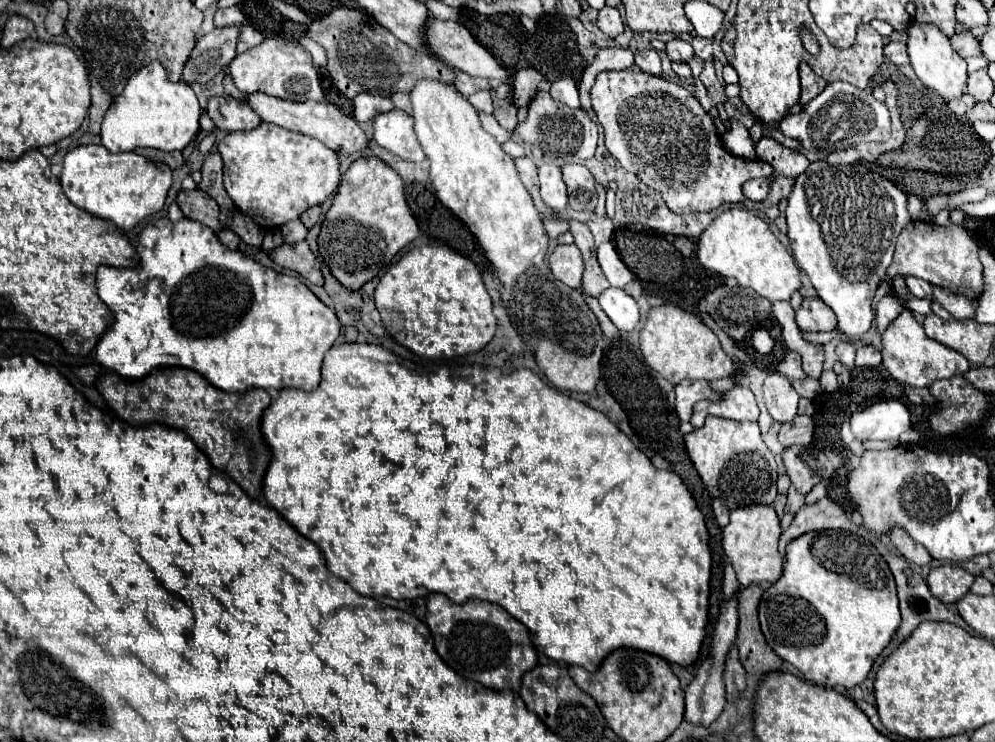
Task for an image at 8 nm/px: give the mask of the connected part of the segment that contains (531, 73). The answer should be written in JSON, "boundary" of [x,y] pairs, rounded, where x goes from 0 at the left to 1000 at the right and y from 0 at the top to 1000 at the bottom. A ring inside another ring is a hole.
{"boundary":[[[524,93],[520,96],[518,101],[518,128],[516,128],[516,136],[520,144],[528,144],[534,131],[540,125],[540,115],[542,109],[546,106],[546,101],[538,93]]]}

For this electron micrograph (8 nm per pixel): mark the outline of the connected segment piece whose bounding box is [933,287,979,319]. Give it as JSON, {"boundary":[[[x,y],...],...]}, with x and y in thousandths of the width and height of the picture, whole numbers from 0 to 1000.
{"boundary":[[[938,387],[938,392],[940,392],[938,403],[942,403],[956,425],[960,425],[960,430],[978,430],[980,427],[980,419],[984,411],[982,403],[974,403],[964,395],[952,395],[946,387]]]}

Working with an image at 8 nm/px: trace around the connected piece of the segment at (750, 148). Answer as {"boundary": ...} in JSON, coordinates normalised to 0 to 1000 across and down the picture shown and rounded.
{"boundary":[[[739,158],[733,160],[733,168],[735,168],[733,179],[727,179],[727,182],[725,182],[727,198],[729,198],[735,209],[739,209],[739,212],[759,214],[759,190],[755,187],[753,174],[749,174],[749,168],[747,168],[743,160],[739,160]]]}

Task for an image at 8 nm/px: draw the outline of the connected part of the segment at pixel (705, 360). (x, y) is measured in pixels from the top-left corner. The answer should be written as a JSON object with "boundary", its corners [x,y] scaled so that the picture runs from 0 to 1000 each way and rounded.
{"boundary":[[[664,411],[652,419],[642,451],[642,468],[650,492],[664,503],[676,519],[684,516],[686,511],[715,513],[733,508],[737,503],[737,487],[727,476],[719,449],[713,446],[698,425],[678,411]]]}

